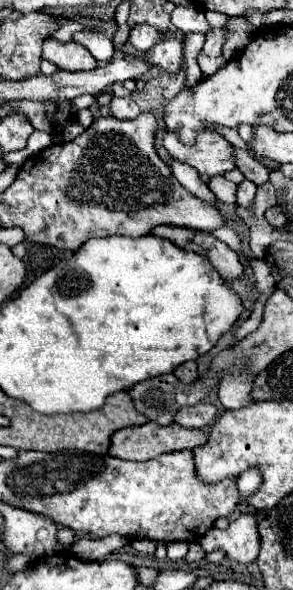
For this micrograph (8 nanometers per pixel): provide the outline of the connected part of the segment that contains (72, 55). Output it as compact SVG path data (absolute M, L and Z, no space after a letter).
M48 37L44 41L44 59L58 65L64 71L88 71L94 69L98 63L92 53L80 43L62 43L58 39Z

